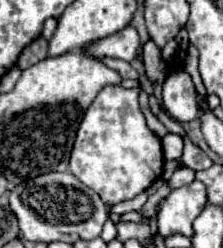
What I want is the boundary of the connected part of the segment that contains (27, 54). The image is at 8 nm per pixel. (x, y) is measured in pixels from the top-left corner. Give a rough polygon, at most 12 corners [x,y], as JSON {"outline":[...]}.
{"outline":[[40,35],[20,53],[24,70],[48,57],[48,41]]}

